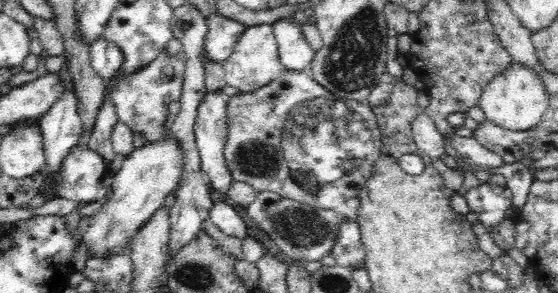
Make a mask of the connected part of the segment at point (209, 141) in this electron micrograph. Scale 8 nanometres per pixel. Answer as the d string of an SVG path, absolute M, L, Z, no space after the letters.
M206 91L203 101L200 101L198 118L194 124L194 137L196 137L196 145L198 146L198 153L200 153L200 161L202 161L201 169L209 177L212 188L225 195L228 194L230 186L234 182L224 159L224 146L228 140L228 101L229 97L223 91Z

